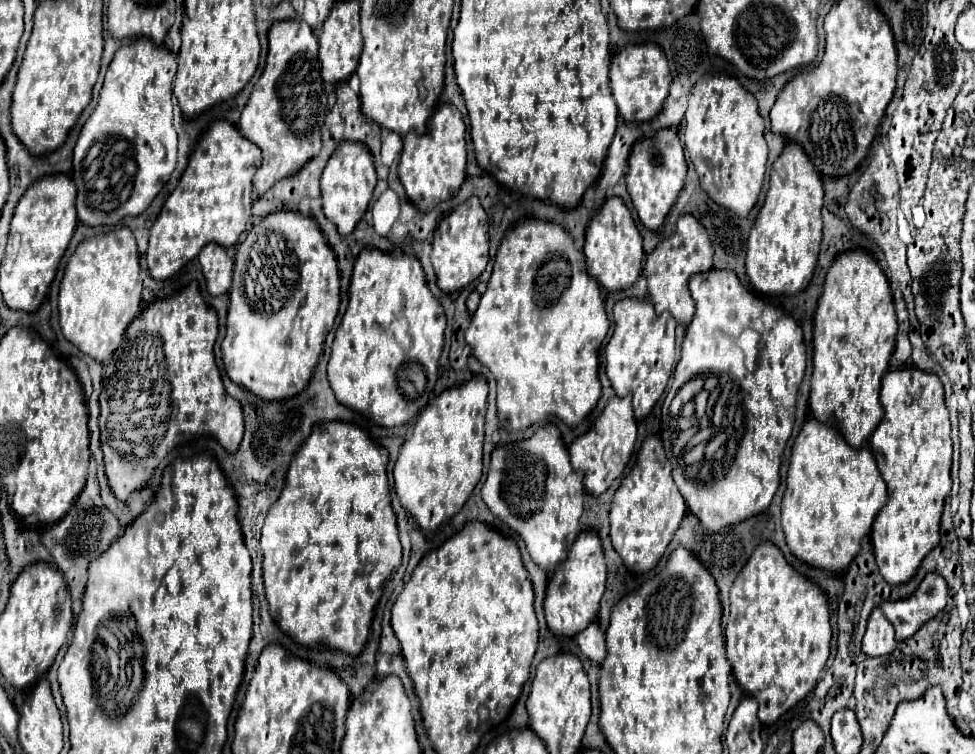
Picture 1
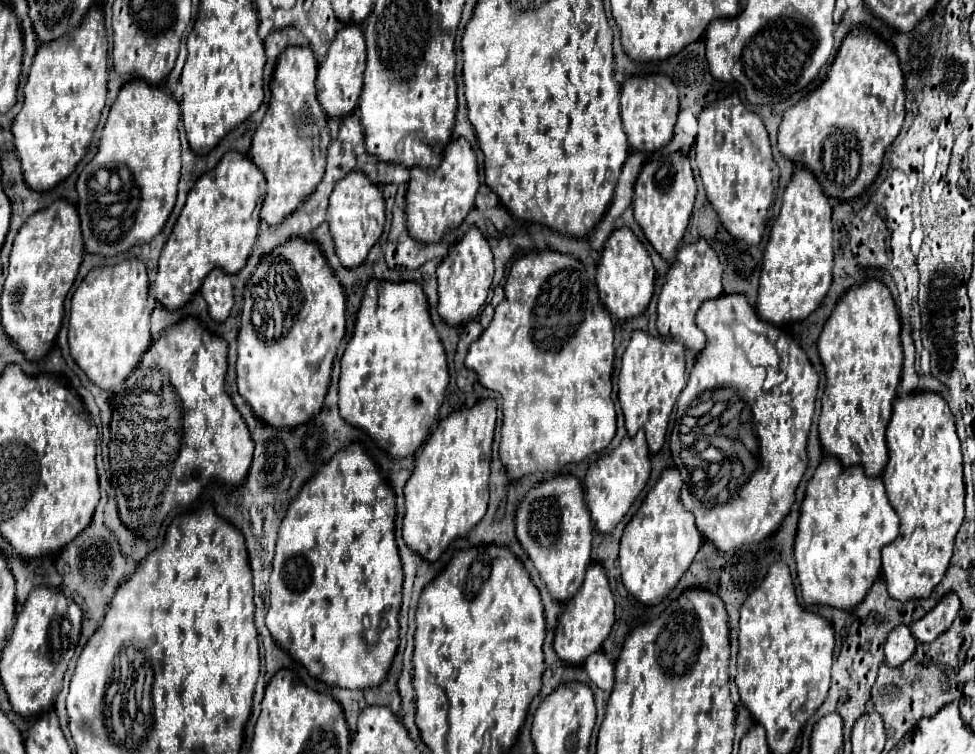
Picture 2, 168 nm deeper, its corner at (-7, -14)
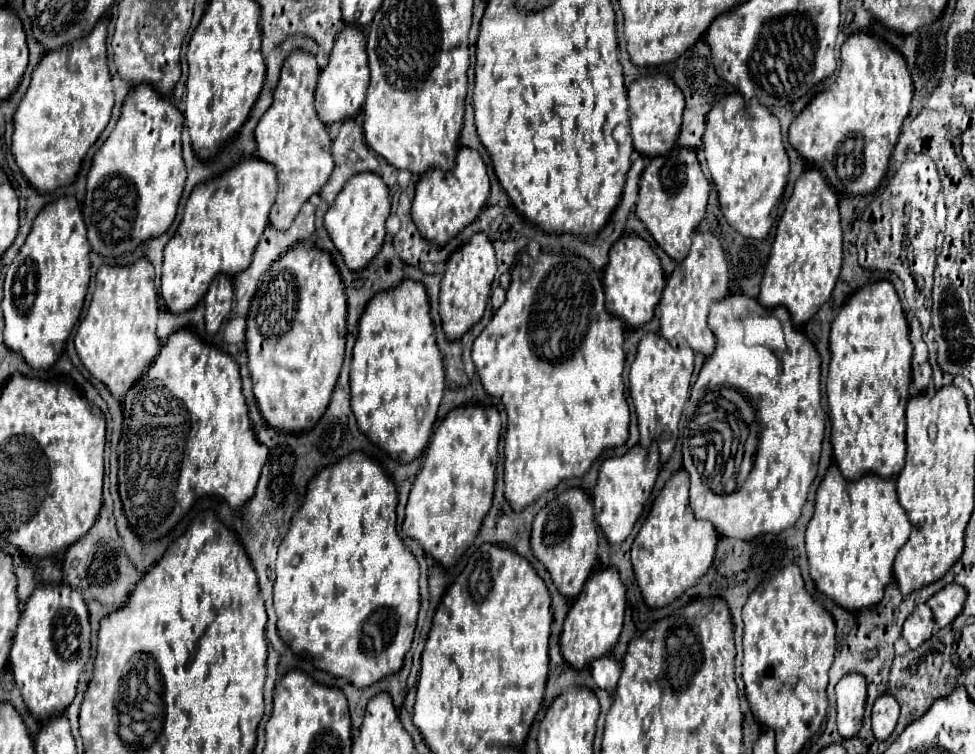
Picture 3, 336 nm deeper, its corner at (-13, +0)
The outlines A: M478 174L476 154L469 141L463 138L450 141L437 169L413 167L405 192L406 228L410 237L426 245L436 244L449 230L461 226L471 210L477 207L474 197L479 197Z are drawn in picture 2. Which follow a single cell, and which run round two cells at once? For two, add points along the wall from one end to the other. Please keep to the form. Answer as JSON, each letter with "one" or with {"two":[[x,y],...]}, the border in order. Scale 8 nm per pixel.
{"A":"one"}

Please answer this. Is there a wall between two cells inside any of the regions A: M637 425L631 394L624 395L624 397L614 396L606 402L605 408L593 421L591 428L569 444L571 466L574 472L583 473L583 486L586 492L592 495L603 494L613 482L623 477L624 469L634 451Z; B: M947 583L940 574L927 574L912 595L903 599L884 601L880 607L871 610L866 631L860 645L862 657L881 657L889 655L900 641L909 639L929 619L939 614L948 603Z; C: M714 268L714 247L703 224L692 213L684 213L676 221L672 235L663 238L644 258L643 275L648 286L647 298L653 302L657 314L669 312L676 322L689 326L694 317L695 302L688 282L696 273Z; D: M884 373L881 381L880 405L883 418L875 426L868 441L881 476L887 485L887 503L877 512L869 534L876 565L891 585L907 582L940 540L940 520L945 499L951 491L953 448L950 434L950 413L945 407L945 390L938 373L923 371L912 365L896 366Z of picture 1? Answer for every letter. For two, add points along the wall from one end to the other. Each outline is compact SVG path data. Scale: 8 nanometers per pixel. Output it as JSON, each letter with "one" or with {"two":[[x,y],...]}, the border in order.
{"A":"one","B":{"two":[[880,607],[893,630],[894,639],[897,642]]},"C":"one","D":"one"}

